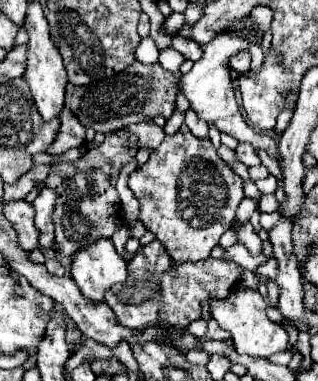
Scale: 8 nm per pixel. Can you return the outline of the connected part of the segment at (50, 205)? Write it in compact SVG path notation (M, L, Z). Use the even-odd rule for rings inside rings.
M44 187L40 195L34 199L34 209L36 209L36 225L42 231L40 237L40 247L54 247L54 207L56 207L58 193L54 189Z

